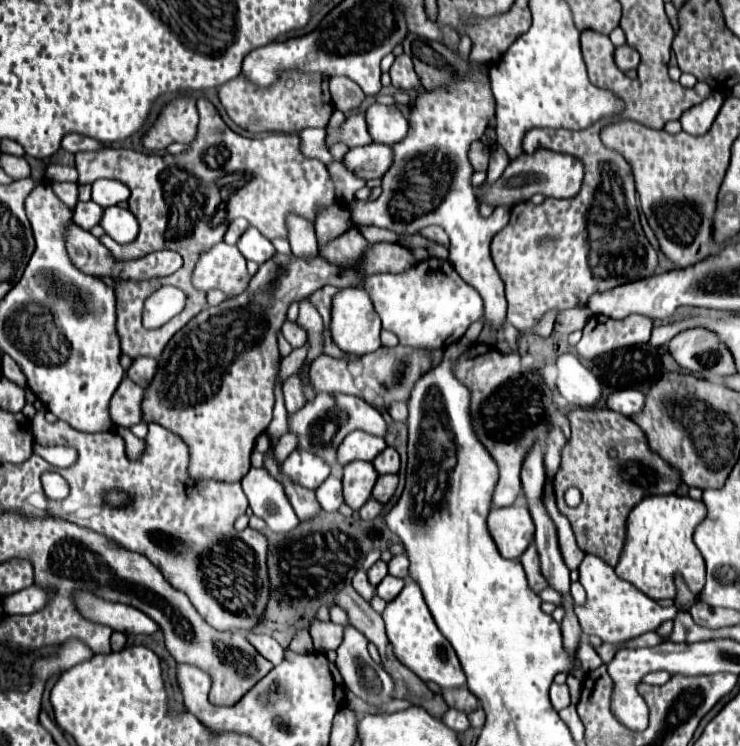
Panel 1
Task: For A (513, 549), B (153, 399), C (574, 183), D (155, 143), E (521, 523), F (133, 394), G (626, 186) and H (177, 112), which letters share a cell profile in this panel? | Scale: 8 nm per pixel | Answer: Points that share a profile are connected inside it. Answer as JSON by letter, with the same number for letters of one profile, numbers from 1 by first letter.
{"A":1,"B":2,"C":3,"D":4,"E":1,"F":5,"G":6,"H":4}

